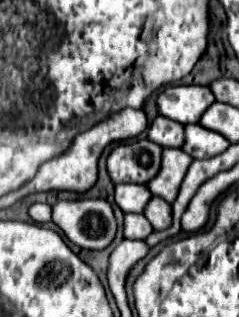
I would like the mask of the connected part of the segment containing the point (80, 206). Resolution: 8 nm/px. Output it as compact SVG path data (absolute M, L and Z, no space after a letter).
M104 199L58 201L52 207L52 221L84 249L106 249L118 231L114 211Z

